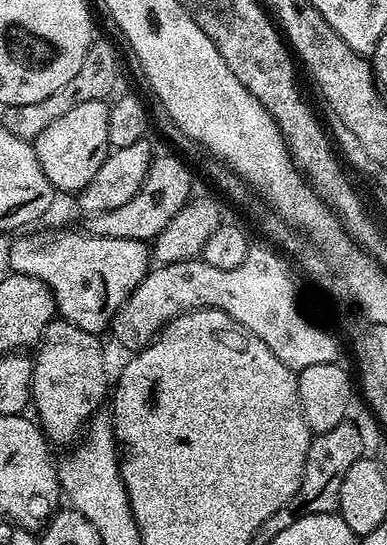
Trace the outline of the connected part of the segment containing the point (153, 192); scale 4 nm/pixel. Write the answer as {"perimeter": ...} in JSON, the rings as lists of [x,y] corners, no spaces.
{"perimeter":[[[157,154],[152,160],[148,176],[138,189],[138,193],[134,193],[134,197],[130,197],[126,205],[118,205],[118,209],[110,209],[91,216],[87,220],[87,230],[94,235],[105,235],[126,241],[138,241],[139,243],[155,241],[158,233],[162,233],[162,229],[166,229],[166,225],[174,221],[176,214],[194,195],[192,175],[188,172],[187,165],[179,159],[181,158],[179,154],[173,154]]]}

